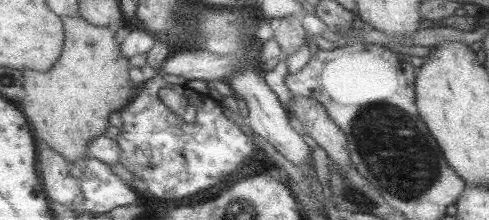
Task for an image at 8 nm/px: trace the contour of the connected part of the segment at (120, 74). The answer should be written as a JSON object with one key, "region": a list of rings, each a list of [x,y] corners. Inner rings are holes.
{"region":[[[65,17],[66,47],[60,62],[49,73],[33,71],[25,72],[27,99],[23,104],[23,112],[28,116],[37,137],[46,141],[55,151],[62,153],[69,161],[84,163],[90,157],[92,141],[107,135],[111,129],[111,115],[127,108],[134,99],[135,85],[131,79],[131,61],[125,55],[123,43],[117,39],[117,26],[99,27],[84,17]]]}

